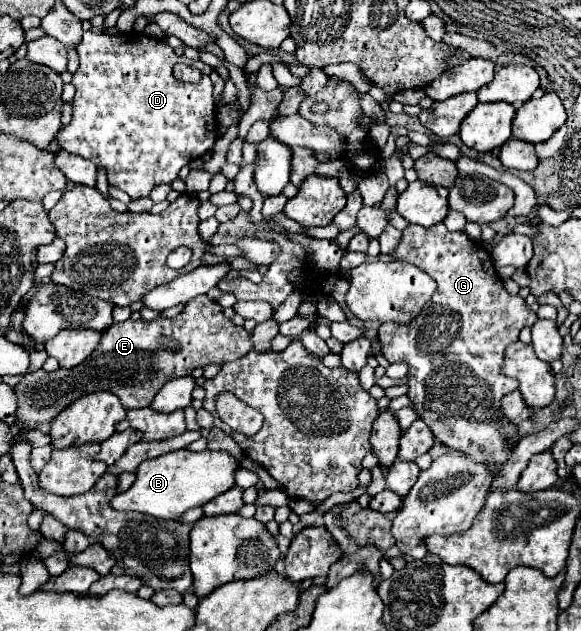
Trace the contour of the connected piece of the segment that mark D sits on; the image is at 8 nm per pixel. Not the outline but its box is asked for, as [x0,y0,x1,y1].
[55,30,219,198]

